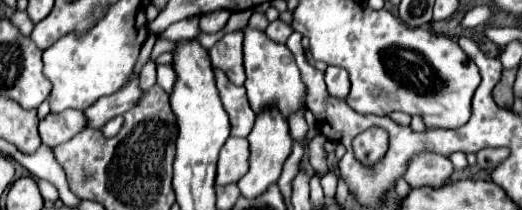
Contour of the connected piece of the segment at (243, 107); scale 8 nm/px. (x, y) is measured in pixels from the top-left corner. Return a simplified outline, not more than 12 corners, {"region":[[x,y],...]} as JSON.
{"region":[[219,68],[215,84],[231,122],[231,136],[247,136],[255,122],[243,86]]}

